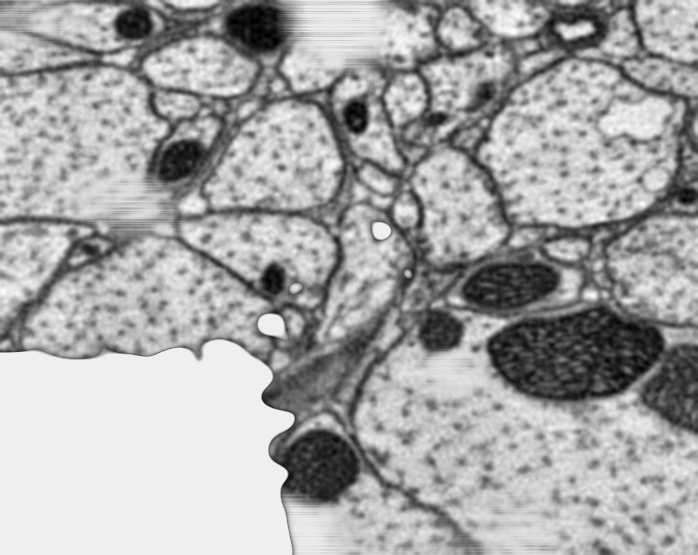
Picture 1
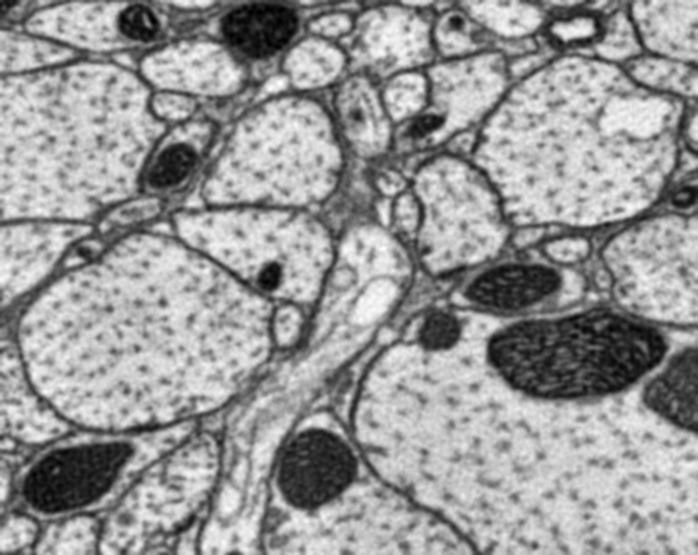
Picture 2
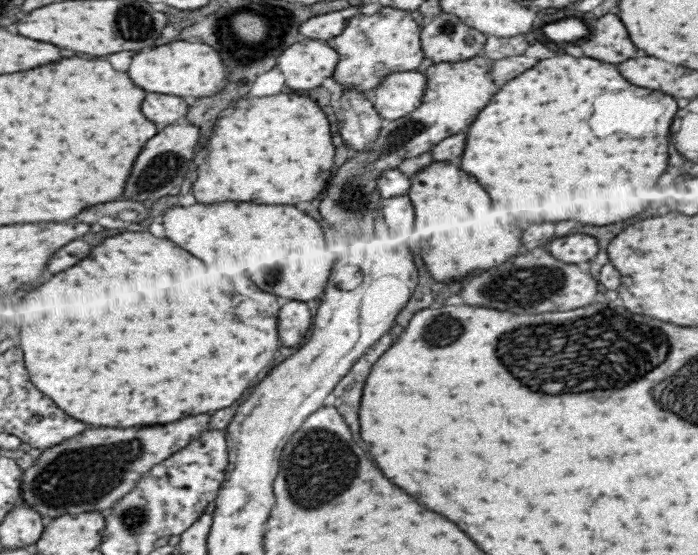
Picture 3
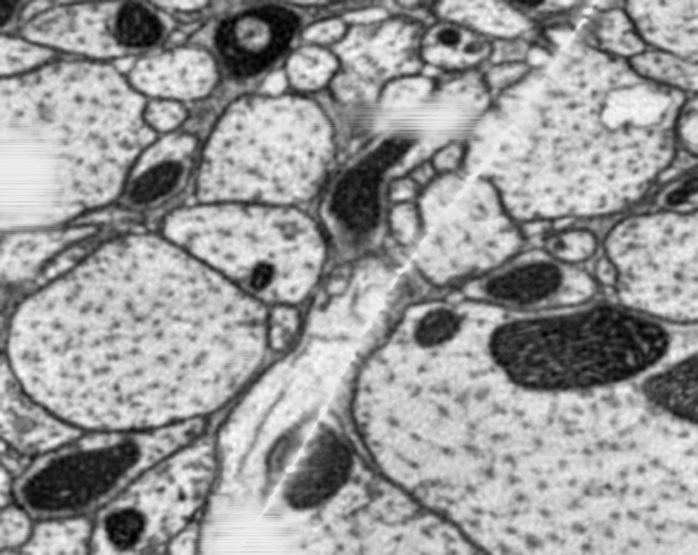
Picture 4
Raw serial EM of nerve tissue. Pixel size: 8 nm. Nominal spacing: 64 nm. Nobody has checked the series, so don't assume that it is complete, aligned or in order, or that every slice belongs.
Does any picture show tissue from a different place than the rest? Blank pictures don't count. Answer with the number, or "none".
none

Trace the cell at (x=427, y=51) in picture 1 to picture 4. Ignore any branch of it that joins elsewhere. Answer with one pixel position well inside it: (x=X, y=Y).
(x=374, y=55)

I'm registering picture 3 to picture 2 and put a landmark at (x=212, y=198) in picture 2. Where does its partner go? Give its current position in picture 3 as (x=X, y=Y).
(x=205, y=199)

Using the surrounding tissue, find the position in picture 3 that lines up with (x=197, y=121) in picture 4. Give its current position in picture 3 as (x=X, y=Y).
(x=193, y=117)

